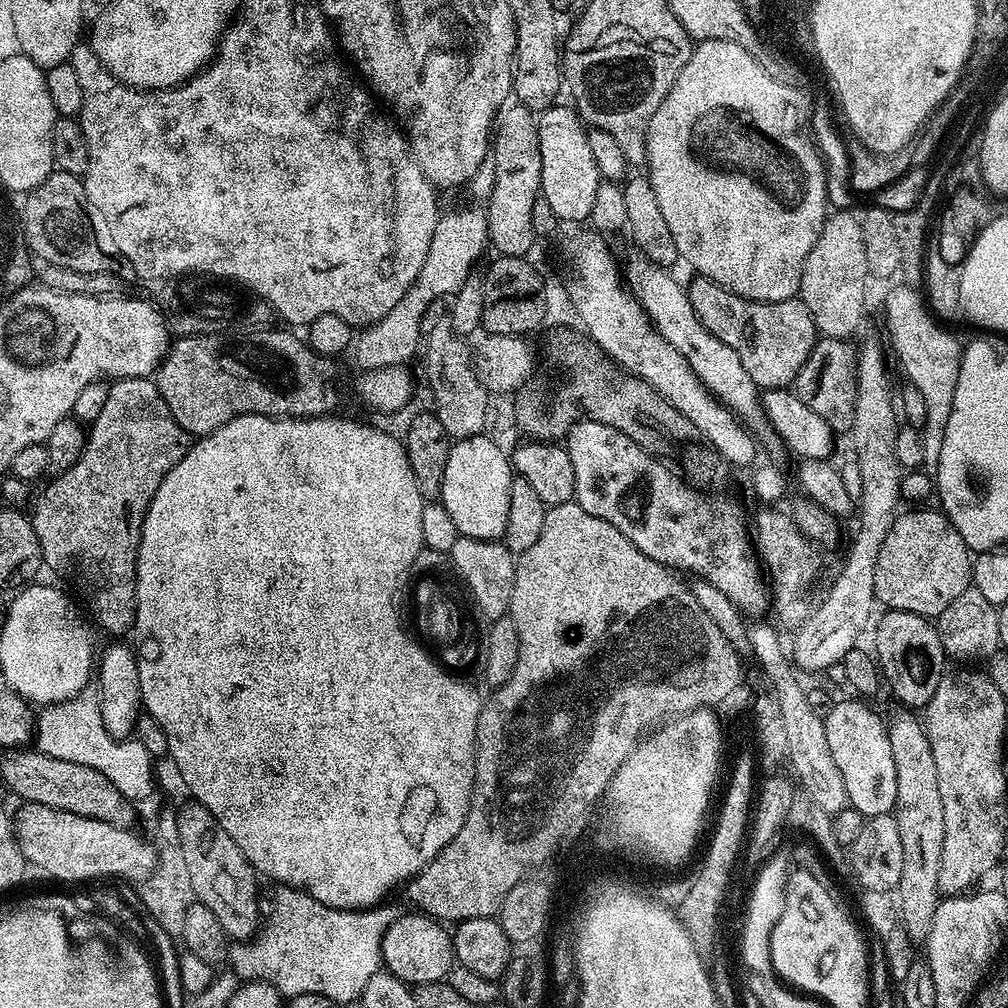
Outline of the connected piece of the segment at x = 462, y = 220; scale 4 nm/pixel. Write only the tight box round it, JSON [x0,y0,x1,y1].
[354,206,488,372]

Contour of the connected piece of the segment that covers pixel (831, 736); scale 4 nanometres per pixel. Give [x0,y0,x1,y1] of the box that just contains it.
[823,699,898,818]

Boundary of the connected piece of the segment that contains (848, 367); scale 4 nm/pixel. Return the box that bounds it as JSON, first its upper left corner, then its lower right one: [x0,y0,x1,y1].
[794,336,857,434]

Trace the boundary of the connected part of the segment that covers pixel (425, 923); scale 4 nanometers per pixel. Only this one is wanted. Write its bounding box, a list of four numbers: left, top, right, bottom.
[380,910,454,986]

